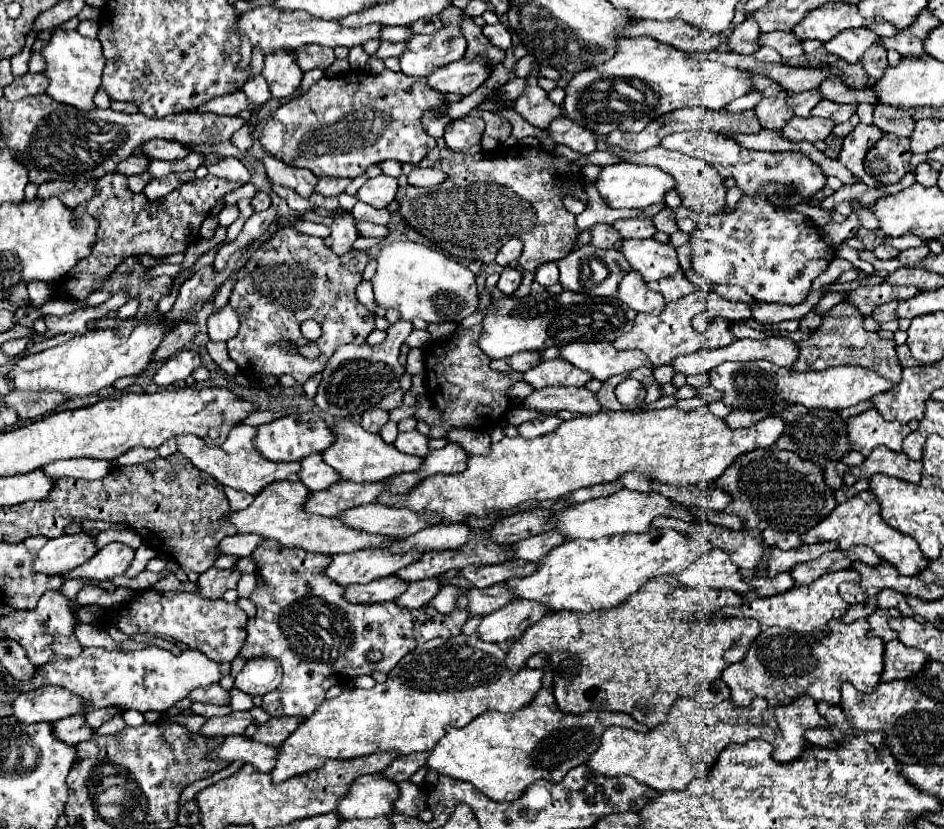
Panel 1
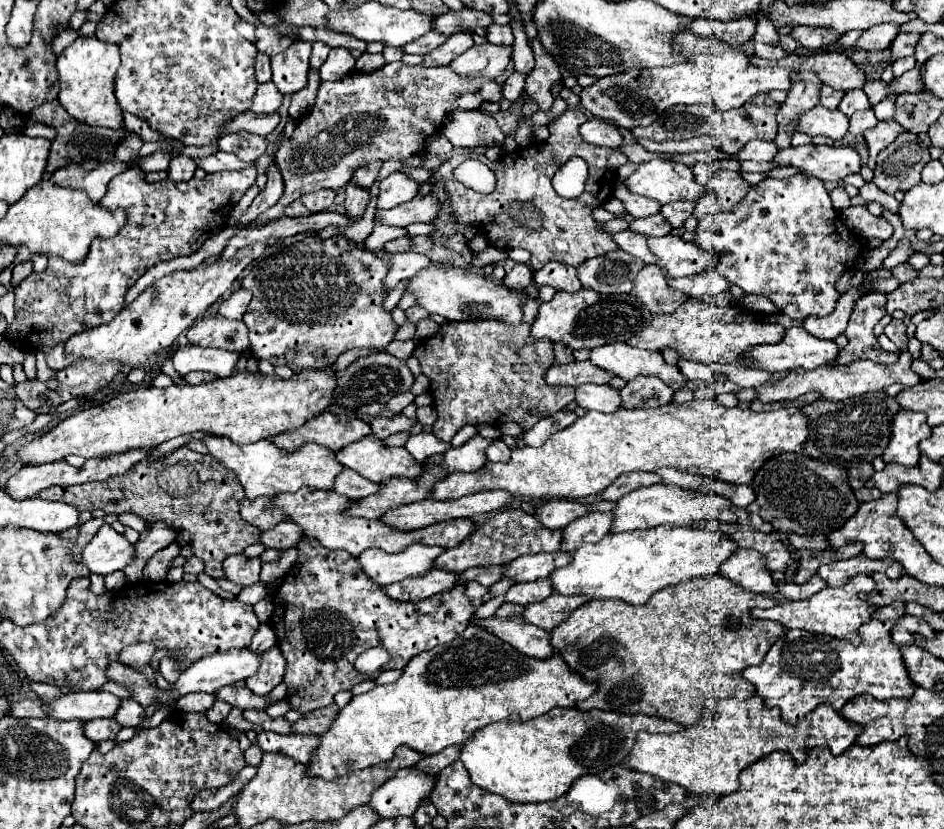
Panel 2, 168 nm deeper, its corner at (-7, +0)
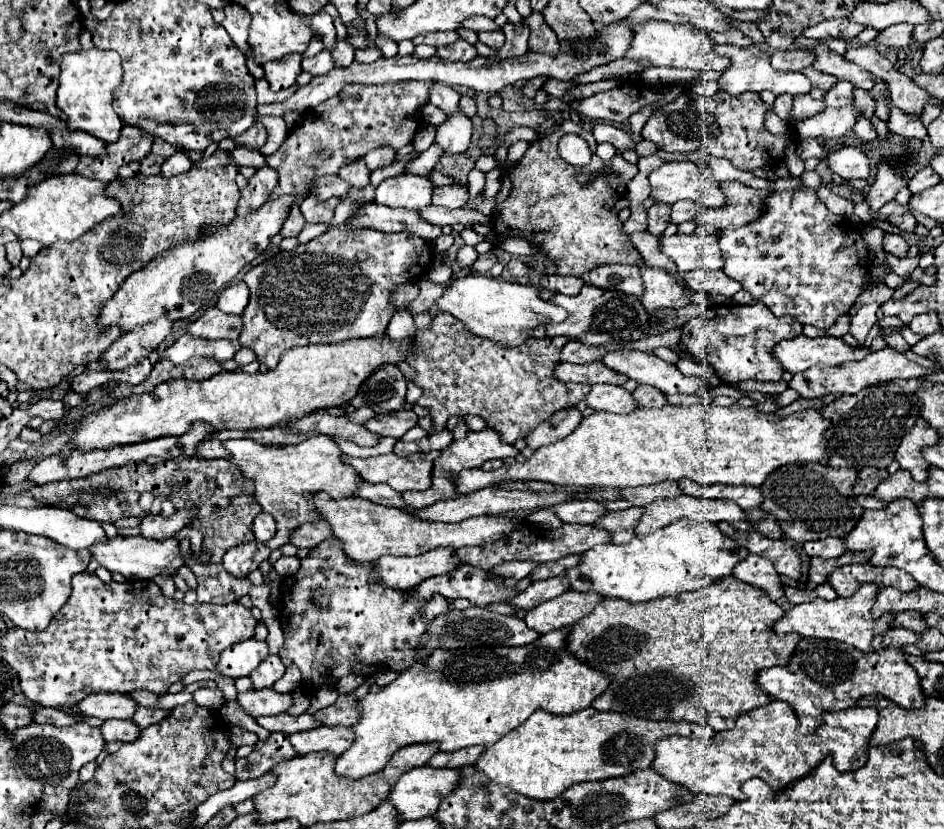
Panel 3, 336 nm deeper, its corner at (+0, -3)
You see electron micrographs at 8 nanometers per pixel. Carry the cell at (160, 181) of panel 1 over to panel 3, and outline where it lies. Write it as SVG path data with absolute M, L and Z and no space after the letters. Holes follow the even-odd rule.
M179 148L173 156L169 156L169 158L163 162L163 166L161 166L161 174L167 176L167 178L169 178L169 176L177 176L177 174L187 172L191 166L193 166L193 162L191 162L187 150Z

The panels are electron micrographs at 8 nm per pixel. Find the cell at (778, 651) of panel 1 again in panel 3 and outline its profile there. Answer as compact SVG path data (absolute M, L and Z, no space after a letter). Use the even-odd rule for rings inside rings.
M891 628L873 640L873 652L861 652L847 644L833 640L801 640L789 666L773 666L759 672L759 686L783 700L797 712L801 720L801 732L811 734L823 724L823 712L847 710L855 706L863 696L883 696L893 700L901 708L923 708L925 694L921 680L911 664L905 660L903 644L917 642L919 636L905 628ZM921 704L921 706L917 706Z

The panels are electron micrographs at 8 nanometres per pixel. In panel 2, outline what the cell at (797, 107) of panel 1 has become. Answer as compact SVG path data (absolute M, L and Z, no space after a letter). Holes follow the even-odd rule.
M822 87L820 89L820 105L826 109L836 109L836 105L840 103L840 97L844 95L844 91L836 91L830 87Z

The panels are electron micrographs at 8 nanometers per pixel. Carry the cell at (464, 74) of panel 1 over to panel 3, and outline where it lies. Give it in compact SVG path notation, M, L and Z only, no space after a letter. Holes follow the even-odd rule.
M521 20L519 24L511 24L507 22L503 26L503 32L507 36L503 48L495 54L497 58L515 58L515 56L523 56L529 48L527 48L527 38L529 38L529 26L525 24L525 20Z

